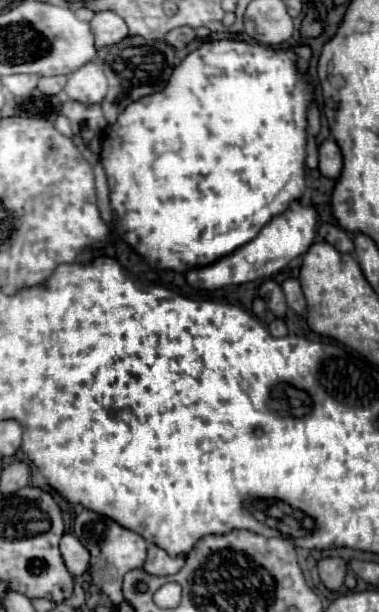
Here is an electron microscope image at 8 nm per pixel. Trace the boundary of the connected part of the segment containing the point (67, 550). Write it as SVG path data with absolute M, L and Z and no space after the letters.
M65 535L61 539L61 553L65 559L65 565L69 569L71 575L83 575L85 569L89 567L89 553L87 549L79 543L79 539L75 535Z

